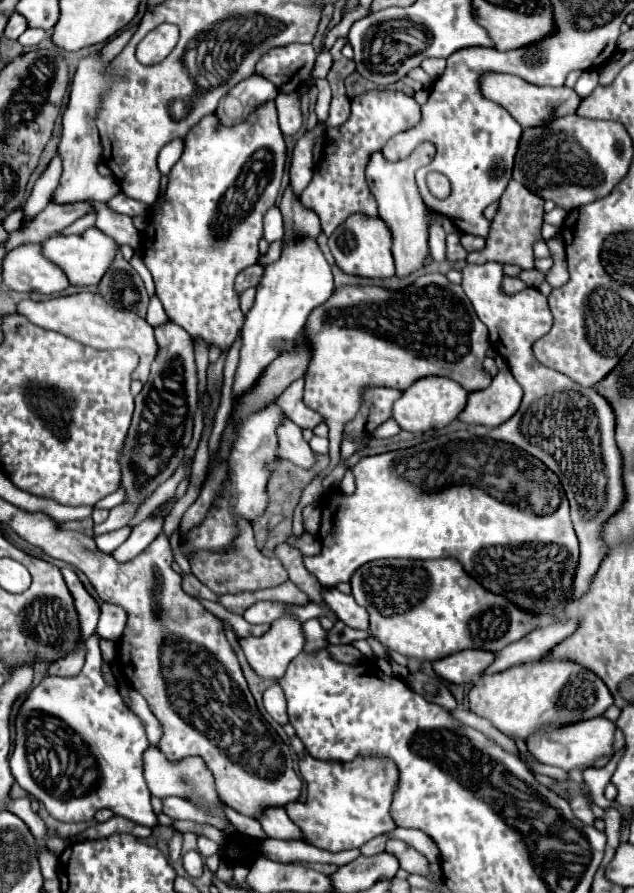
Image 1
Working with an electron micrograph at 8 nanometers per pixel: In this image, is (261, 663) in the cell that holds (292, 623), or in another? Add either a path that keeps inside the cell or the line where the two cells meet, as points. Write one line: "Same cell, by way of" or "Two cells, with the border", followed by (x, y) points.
Same cell, by way of (273, 643)

